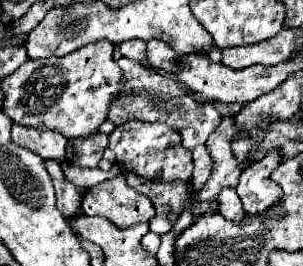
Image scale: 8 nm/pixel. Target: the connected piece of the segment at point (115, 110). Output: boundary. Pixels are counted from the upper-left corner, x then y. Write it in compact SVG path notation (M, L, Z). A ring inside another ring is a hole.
M120 59L118 65L122 67L124 75L128 75L128 91L124 91L124 95L120 95L120 99L116 99L108 119L116 125L138 119L138 121L150 121L150 123L162 121L170 127L176 127L182 133L182 145L192 151L192 157L194 157L192 183L198 193L198 189L206 183L206 179L210 175L210 167L212 167L212 157L206 149L206 139L220 125L220 119L222 119L220 113L216 113L214 103L196 99L188 89L184 89L180 83L176 83L170 75L156 73L138 61Z

